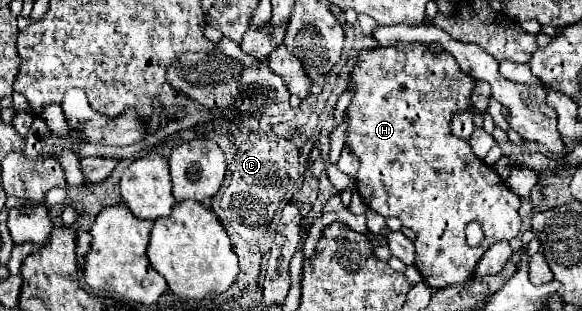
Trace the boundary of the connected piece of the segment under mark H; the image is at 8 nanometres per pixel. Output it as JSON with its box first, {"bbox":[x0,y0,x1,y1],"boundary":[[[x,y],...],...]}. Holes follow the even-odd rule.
{"bbox":[345,45,521,289],"boundary":[[[395,45],[395,47],[375,47],[375,49],[369,49],[369,51],[361,51],[359,53],[359,61],[355,63],[353,71],[351,71],[351,91],[353,91],[353,97],[351,97],[351,103],[347,107],[347,115],[349,115],[349,125],[347,125],[347,133],[345,133],[345,147],[359,159],[359,175],[357,175],[357,191],[359,195],[363,197],[363,201],[377,213],[381,213],[383,217],[397,217],[403,227],[409,227],[415,231],[415,267],[417,271],[421,273],[423,281],[431,287],[431,289],[443,289],[447,285],[453,285],[453,283],[465,283],[469,281],[469,277],[473,275],[475,271],[475,265],[477,261],[481,259],[481,255],[497,241],[511,241],[513,237],[519,235],[519,227],[521,227],[521,217],[519,217],[519,197],[505,185],[505,181],[489,167],[485,165],[481,159],[477,159],[469,147],[467,141],[459,139],[453,135],[451,131],[451,121],[455,117],[455,113],[465,113],[465,95],[471,97],[473,93],[473,87],[475,87],[475,79],[471,75],[463,75],[463,71],[457,67],[457,61],[455,58],[447,53],[441,52],[429,53],[429,49],[425,45]],[[471,221],[477,221],[485,233],[485,241],[477,247],[469,247],[467,245],[467,239],[465,239],[465,227],[471,223]]]}

